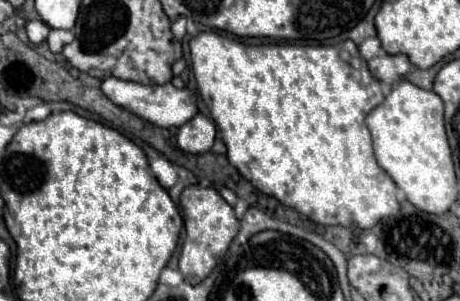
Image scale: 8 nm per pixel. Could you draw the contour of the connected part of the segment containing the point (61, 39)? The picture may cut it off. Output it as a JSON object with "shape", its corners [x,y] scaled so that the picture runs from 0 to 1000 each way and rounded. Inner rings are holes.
{"shape":[[[111,96],[107,123],[102,123],[102,150],[111,163],[111,176],[133,176],[137,156],[146,143],[159,136],[159,110],[154,103],[137,103],[137,96]]]}

